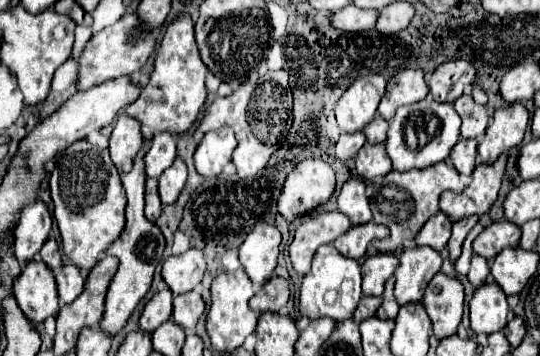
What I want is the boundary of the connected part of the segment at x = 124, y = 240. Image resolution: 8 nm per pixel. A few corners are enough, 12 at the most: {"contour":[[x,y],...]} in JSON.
{"contour":[[145,165],[125,173],[127,225],[101,329],[115,337],[147,295],[165,237],[143,215]]}

